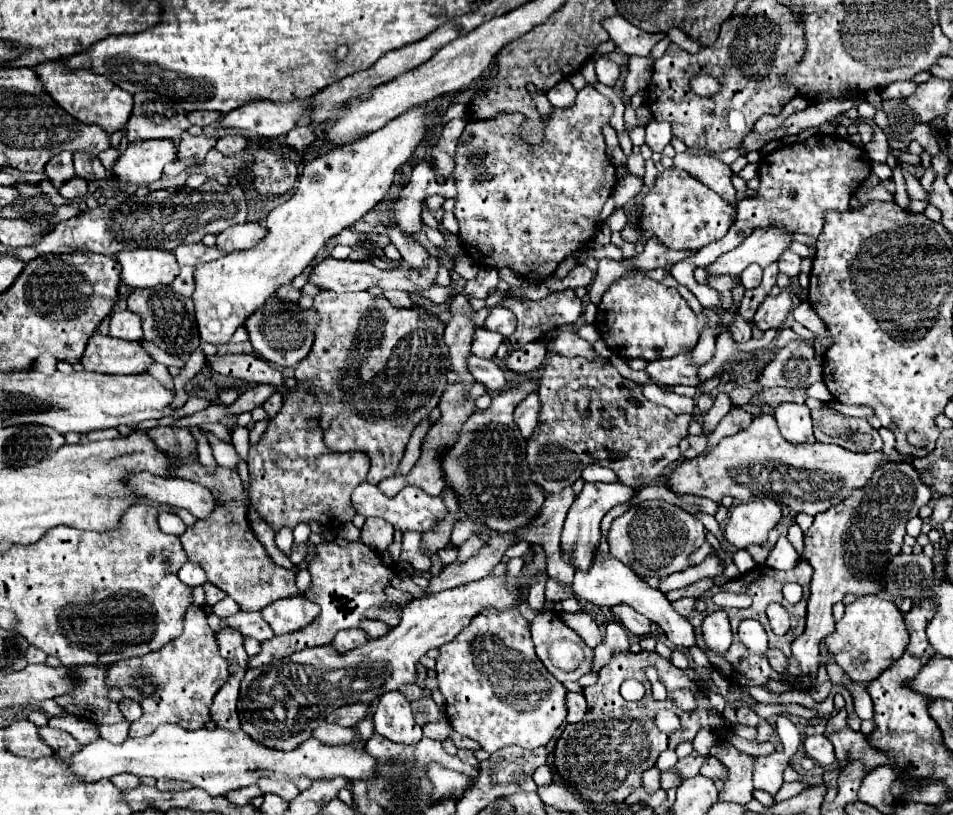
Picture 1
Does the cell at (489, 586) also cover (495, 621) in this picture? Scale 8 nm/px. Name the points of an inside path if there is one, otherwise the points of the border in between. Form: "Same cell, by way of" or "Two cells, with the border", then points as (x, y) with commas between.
Two cells, with the border (439, 649), (443, 644), (451, 643), (466, 628), (466, 625), (469, 625), (471, 620), (480, 613), (485, 613), (492, 609), (498, 611), (519, 609)

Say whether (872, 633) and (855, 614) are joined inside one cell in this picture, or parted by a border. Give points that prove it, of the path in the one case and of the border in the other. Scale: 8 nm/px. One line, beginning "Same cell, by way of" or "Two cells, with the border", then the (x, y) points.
Same cell, by way of (868, 621)

